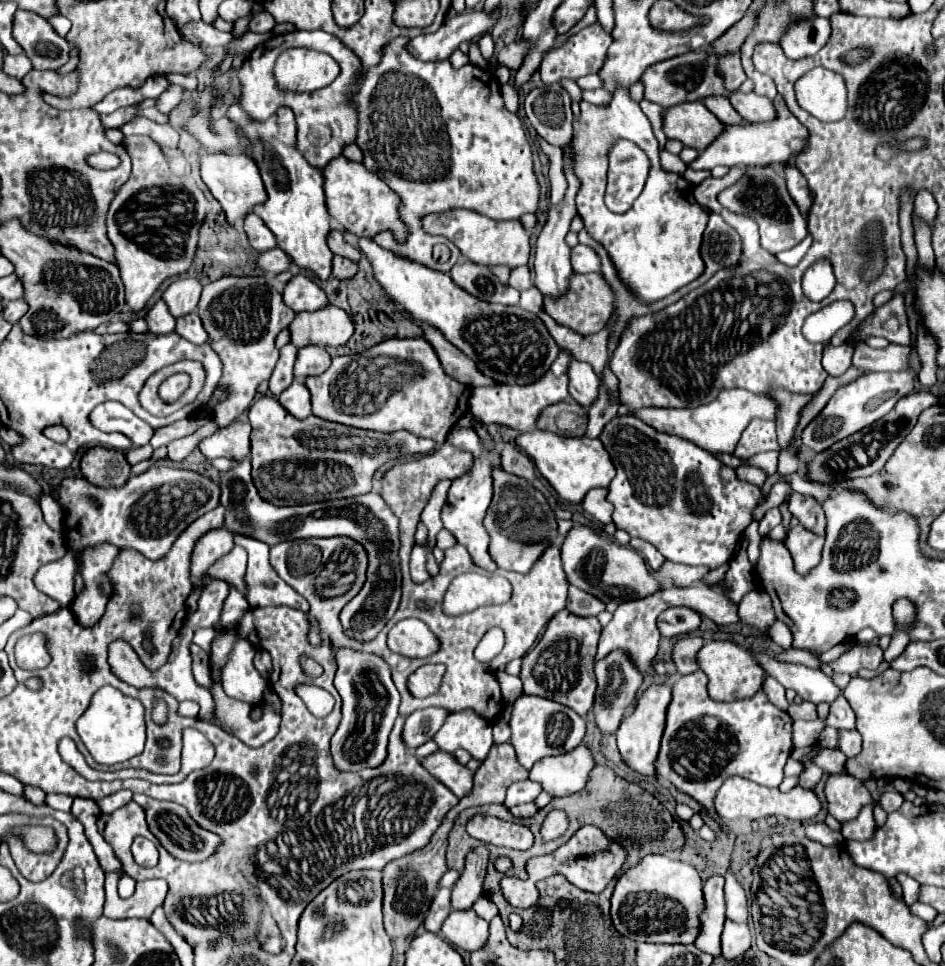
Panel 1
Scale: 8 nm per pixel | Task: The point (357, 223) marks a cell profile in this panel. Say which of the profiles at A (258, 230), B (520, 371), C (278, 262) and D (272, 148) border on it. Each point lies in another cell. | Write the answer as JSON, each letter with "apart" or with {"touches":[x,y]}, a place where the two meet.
{"A":"apart","B":{"touches":[366,237]},"C":"apart","D":{"touches":[324,196]}}

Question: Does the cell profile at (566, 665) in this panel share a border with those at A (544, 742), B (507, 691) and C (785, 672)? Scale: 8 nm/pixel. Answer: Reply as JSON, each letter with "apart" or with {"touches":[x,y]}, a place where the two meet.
{"A":{"touches":[559,703]},"B":{"touches":[522,683]},"C":"apart"}

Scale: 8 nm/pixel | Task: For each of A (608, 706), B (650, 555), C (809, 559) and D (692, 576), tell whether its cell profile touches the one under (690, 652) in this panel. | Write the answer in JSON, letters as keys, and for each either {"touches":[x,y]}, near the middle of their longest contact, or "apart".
{"A":"apart","B":"apart","C":"apart","D":"apart"}

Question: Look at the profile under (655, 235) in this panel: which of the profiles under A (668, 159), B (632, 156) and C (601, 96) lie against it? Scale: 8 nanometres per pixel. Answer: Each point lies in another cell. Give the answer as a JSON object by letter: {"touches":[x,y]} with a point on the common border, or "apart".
{"A":{"touches":[665,169]},"B":{"touches":[608,170]},"C":{"touches":[607,104]}}

